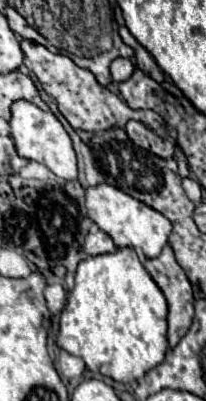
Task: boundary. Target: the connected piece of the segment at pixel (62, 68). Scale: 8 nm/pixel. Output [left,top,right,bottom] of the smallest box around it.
[21,42,165,132]

